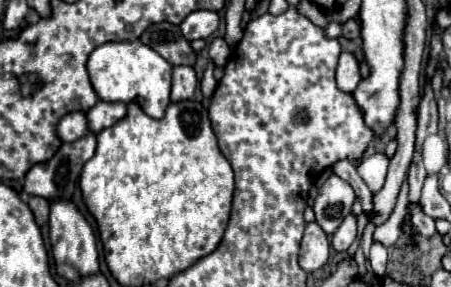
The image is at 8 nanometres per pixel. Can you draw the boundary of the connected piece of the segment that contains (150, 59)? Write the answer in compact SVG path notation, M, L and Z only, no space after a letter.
M139 39L135 41L119 41L99 45L87 61L87 71L91 77L91 85L99 99L103 101L121 101L129 103L135 97L143 97L143 111L155 119L163 117L171 93L171 65L155 53L151 47L143 45Z

